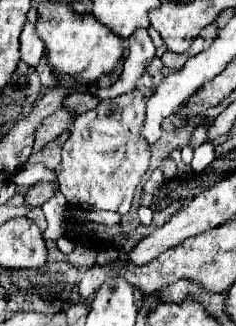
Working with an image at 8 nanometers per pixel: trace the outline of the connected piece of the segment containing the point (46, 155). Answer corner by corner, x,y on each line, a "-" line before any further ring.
67,131
61,133
55,141
47,143
39,153
33,153
29,157
29,163
43,163
47,169
53,169
53,171
59,169
59,165
61,165
61,147
67,141
67,137
69,137

